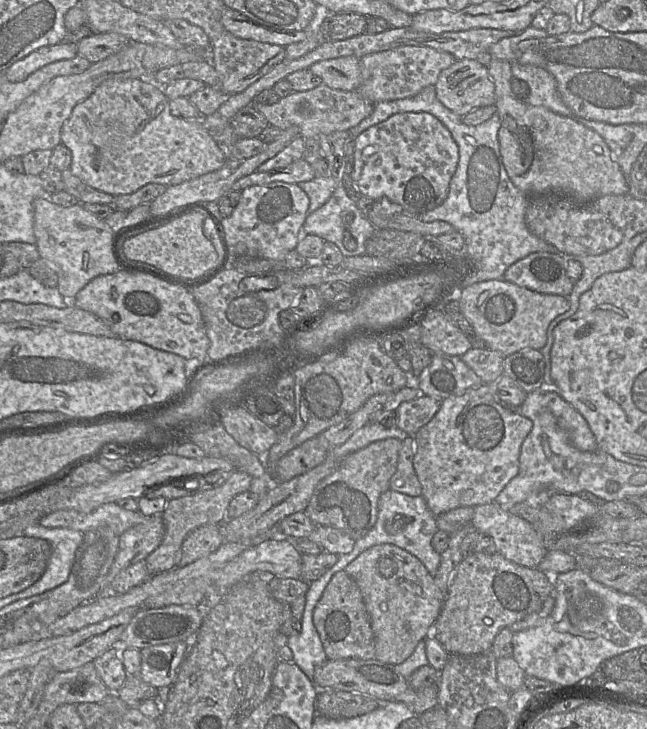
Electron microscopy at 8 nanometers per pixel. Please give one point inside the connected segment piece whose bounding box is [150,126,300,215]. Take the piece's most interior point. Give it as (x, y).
(209, 187)

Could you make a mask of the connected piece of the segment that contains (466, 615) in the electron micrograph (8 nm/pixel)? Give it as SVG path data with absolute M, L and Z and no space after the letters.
M498 553L465 556L452 576L432 635L449 654L489 651L500 630L538 612L550 595L554 595L553 577L537 567L518 565Z

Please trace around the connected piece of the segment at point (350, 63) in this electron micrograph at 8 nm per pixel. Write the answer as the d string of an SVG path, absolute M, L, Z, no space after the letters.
M355 56L322 60L309 69L333 89L355 91L361 83L360 59Z

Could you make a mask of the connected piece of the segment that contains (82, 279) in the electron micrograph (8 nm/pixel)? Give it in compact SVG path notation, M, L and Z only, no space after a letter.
M40 197L33 201L33 210L34 235L40 258L45 259L58 270L57 288L65 299L73 300L93 278L113 274L120 270L111 251L113 231L104 220L85 210L81 203L78 202L71 207L62 207L50 201L49 197Z

